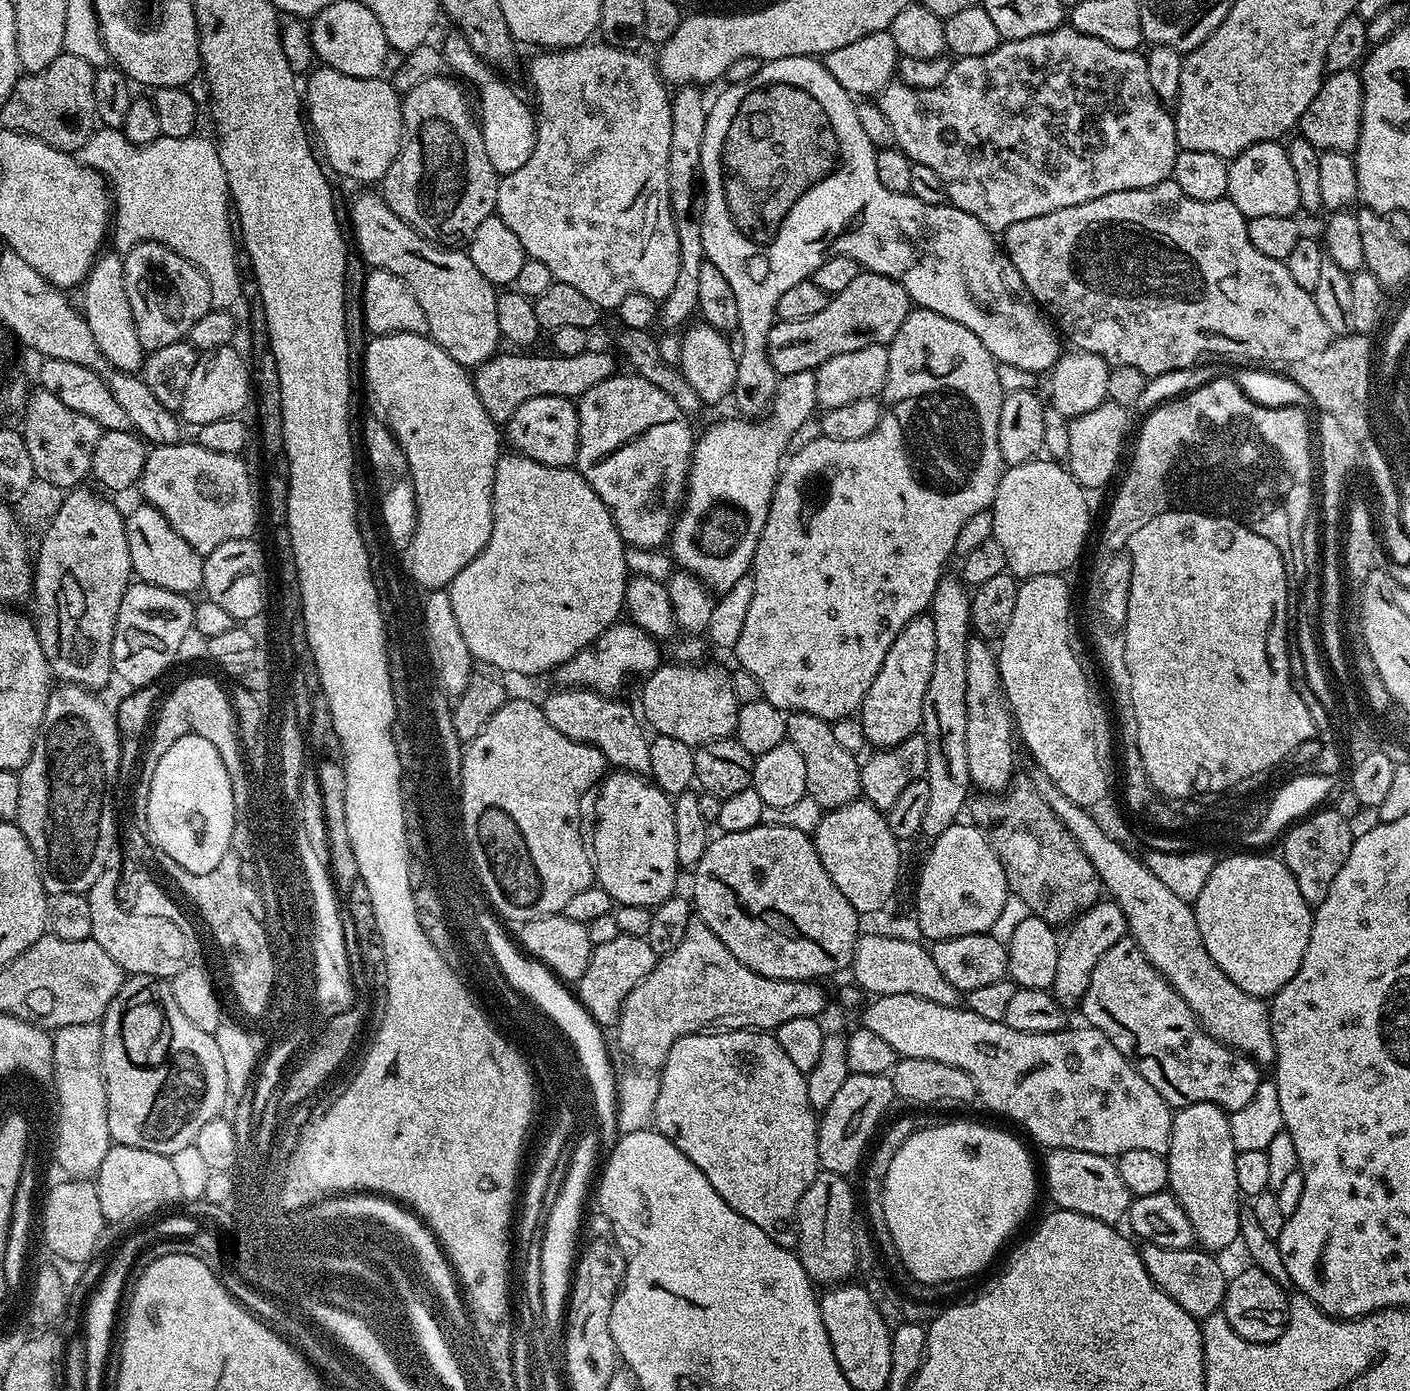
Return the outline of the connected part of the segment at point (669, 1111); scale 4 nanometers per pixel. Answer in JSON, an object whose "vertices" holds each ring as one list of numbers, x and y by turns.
{"vertices":[[712,1030,707,1034,697,1034,695,1036,680,1036,674,1046,666,1054,662,1067,659,1069,660,1089,658,1090,658,1102,656,1103,656,1115,654,1117,655,1131,661,1132,718,1190,718,1194,730,1207,742,1218,754,1222,758,1230,762,1230,774,1242,778,1242,783,1248,791,1249,796,1242,794,1231,794,1221,796,1219,796,1207,806,1194,806,1190,816,1181,818,1173,821,1171,820,1159,818,1158,818,1138,816,1129,818,1127,817,1113,810,1106,808,1097,808,1077,794,1062,790,1062,790,1057,782,1051,782,1046,778,1046,775,1035,764,1030]]}

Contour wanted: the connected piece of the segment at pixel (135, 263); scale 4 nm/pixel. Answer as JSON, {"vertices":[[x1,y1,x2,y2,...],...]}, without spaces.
{"vertices":[[147,240,144,244,135,244,123,257,123,262,126,298,130,298,138,342,142,342,145,353,151,354,160,348,181,343,194,322,198,322,202,314,213,311,206,278,174,250]]}

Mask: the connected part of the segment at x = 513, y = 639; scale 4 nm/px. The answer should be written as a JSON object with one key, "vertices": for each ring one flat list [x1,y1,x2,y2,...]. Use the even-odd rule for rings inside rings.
{"vertices":[[519,454,511,455,501,455,496,464,496,477,492,487,492,529,488,545,452,579,447,594,454,606,454,618,458,618,458,630,462,630,462,638,466,638,466,646,473,661,480,663,481,660,484,663,481,665,501,673,517,672,520,676,536,676,539,672,551,673,570,658,574,658,574,654,595,642,610,625,621,619,624,612,624,591,630,573,624,557,626,545,612,521,608,507,602,502,602,498,598,498,598,494,594,494,592,487,584,481,575,467,551,468]]}

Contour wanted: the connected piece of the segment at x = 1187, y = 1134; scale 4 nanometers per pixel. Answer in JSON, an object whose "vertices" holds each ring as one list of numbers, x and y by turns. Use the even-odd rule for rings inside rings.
{"vertices":[[1217,1104,1186,1106,1173,1115,1166,1153,1168,1188,1190,1220,1195,1243,1213,1254,1220,1254,1240,1238,1242,1197,1238,1178,1234,1178,1236,1154,1229,1117]]}

